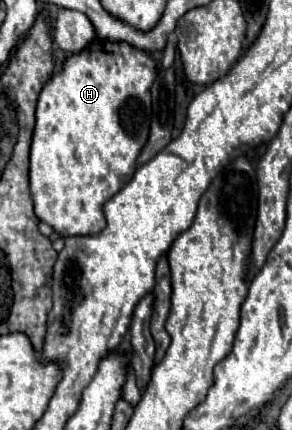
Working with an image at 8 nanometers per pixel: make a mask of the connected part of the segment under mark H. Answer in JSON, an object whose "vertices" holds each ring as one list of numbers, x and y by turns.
{"vertices":[[93,41,87,49,81,53,69,57,63,65,63,69,51,77,51,81,43,87,39,101,37,101,37,123,35,123,35,133,33,133,33,145,31,145,31,197,35,203,35,215,39,221,47,223,53,227,55,233,61,237,77,237,77,235,97,235,105,229,105,215,103,207,105,203,133,177,137,169,137,157,141,149,147,143,149,137,149,119,151,119,151,85,155,79,155,61,139,49,133,49,127,43,111,43,111,41]]}

